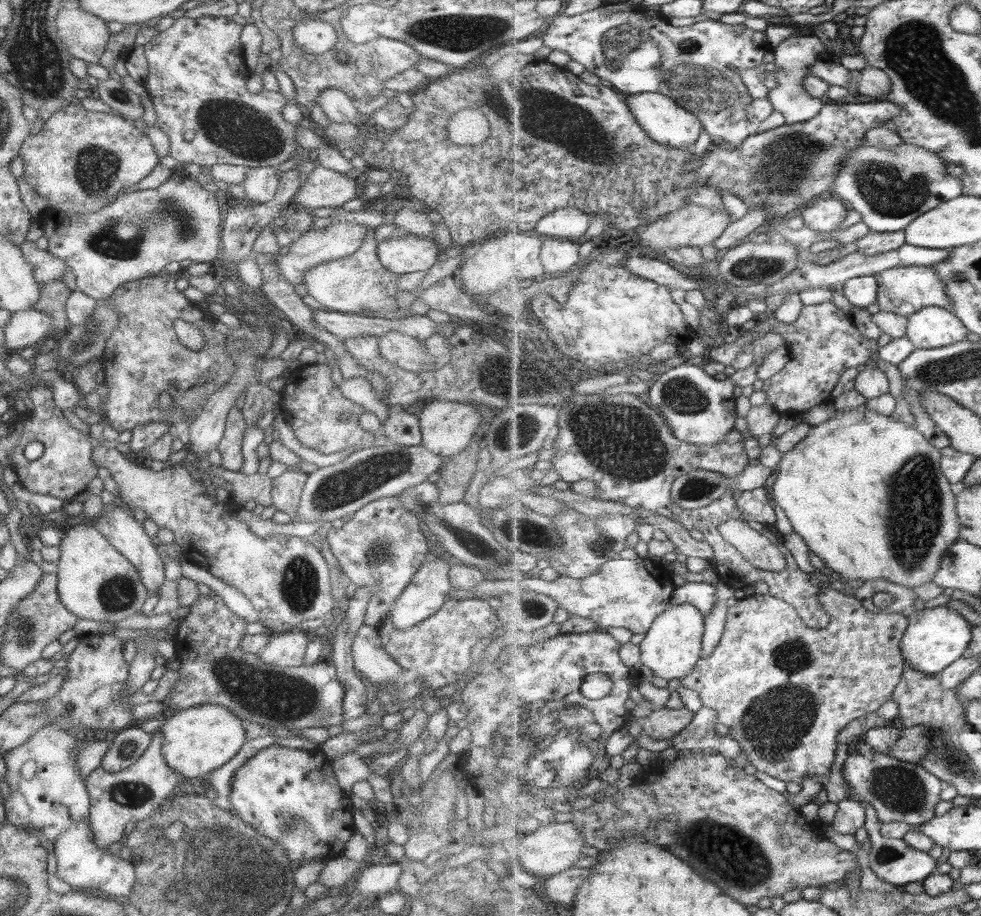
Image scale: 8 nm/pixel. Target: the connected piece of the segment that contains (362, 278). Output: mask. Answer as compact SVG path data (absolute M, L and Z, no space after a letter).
M368 227L362 244L348 257L312 266L303 277L307 294L319 302L324 310L343 314L365 315L366 312L395 312L396 275L381 266L376 255L377 240L373 227Z

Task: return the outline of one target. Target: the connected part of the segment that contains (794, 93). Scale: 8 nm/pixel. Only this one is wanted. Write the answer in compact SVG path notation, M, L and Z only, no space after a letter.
M791 35L783 40L777 47L773 48L774 62L778 66L778 72L775 77L778 81L778 87L769 90L768 100L773 104L773 110L779 112L784 117L784 123L795 124L815 118L824 107L823 102L813 98L805 90L805 79L809 77L810 68L818 60L828 60L832 56L825 42L816 35Z

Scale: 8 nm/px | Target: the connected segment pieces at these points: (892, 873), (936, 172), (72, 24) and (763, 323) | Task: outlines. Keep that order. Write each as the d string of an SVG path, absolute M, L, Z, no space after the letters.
M863 802L866 808L865 828L870 836L868 840L869 854L868 866L872 872L881 880L896 886L905 886L912 882L923 882L927 877L936 873L938 859L923 850L912 847L905 839L887 838L881 834L881 822L877 811L868 802Z
M903 143L883 150L862 144L850 150L838 170L832 190L825 198L842 199L850 210L858 210L870 231L905 231L916 218L944 202L963 196L962 177L947 173L946 162L922 146Z
M61 6L53 26L64 49L73 58L79 58L87 64L98 64L110 34L105 23L81 11L79 6L73 10Z
M835 304L805 305L800 318L790 325L769 315L759 318L748 327L750 334L758 340L767 332L780 334L782 341L789 346L790 360L785 367L767 379L763 386L767 400L783 415L795 416L815 410L815 406L833 402L832 390L839 384L847 368L864 368L877 356L879 344L877 339L867 338L850 313L843 312Z

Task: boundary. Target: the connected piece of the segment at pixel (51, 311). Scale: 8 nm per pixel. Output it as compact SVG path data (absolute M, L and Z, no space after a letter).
M61 279L50 280L40 286L38 301L29 309L50 316L52 327L61 330L68 326L66 314L64 313L64 304L69 293L70 290Z

